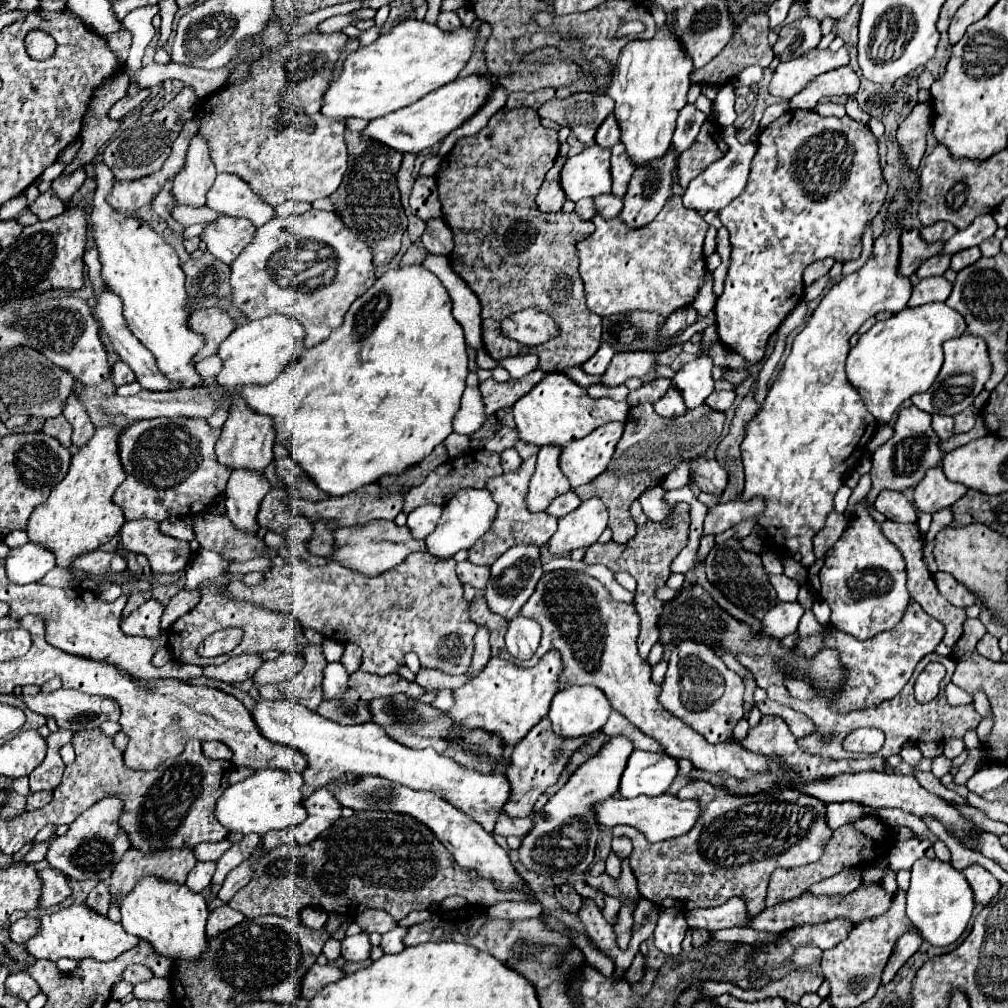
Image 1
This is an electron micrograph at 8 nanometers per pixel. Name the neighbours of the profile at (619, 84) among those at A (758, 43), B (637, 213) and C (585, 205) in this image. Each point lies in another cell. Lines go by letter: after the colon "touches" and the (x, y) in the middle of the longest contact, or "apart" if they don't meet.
A: touches (689, 77)
B: touches (654, 161)
C: apart

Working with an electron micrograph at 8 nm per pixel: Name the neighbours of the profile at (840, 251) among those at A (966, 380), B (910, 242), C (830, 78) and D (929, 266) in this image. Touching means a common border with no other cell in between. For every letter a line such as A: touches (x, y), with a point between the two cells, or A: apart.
A: apart
B: apart
C: touches (802, 108)
D: apart

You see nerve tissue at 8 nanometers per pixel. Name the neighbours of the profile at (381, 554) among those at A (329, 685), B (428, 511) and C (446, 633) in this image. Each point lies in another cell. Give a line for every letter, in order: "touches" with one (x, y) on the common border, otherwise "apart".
A: apart
B: touches (411, 534)
C: touches (377, 574)

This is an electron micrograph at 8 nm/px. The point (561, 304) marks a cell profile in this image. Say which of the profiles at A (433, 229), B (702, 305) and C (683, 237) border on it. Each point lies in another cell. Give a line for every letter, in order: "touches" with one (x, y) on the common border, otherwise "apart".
A: touches (451, 233)
B: apart
C: touches (580, 275)

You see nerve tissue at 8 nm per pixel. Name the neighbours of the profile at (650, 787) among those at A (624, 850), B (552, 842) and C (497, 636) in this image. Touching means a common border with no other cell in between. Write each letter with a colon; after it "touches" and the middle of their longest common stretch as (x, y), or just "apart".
A: apart
B: touches (623, 770)
C: touches (670, 755)

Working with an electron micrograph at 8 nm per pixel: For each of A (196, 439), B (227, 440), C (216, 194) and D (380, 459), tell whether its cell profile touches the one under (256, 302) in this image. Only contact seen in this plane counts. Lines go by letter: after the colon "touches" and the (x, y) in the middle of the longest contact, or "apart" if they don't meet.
A: apart
B: apart
C: touches (266, 223)
D: touches (343, 318)

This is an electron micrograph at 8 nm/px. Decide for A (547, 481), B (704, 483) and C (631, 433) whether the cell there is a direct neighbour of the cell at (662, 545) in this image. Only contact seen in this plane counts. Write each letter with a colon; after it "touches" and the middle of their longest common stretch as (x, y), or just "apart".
A: apart
B: apart
C: touches (634, 522)

